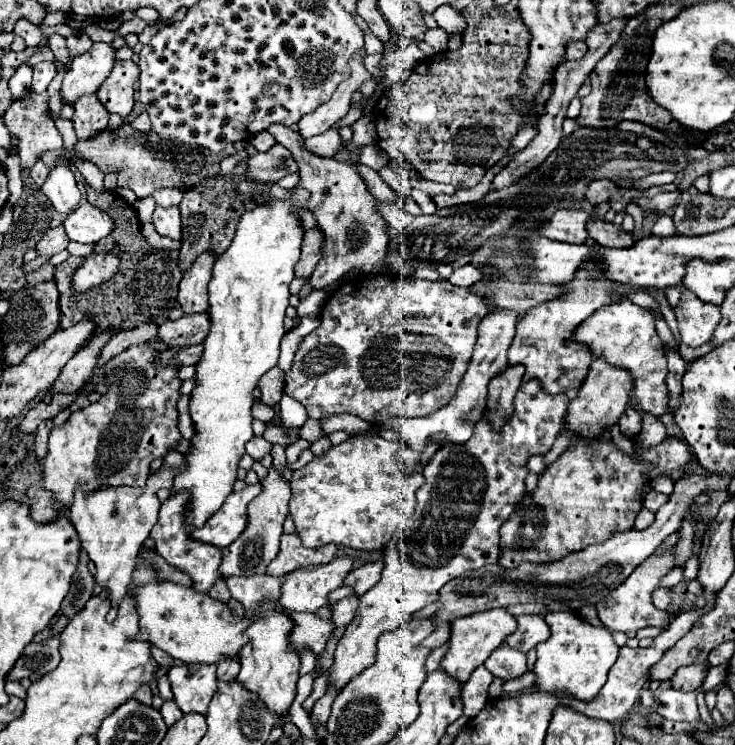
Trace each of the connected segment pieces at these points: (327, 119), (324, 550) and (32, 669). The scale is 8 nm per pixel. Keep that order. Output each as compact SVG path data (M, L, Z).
M361 50L357 56L353 56L349 60L349 66L351 66L349 80L345 80L345 82L339 84L339 88L335 90L335 94L331 96L329 102L321 104L315 112L311 112L311 114L307 114L307 116L303 116L299 120L299 134L301 134L301 138L323 134L337 120L341 120L341 118L347 116L349 104L351 104L351 94L355 90L359 90L359 86L365 80L371 80L371 74L363 66L363 58L365 58L365 50Z
M281 534L281 550L277 558L267 566L269 576L285 576L295 568L327 564L335 558L337 546L325 544L321 548L305 548L297 534Z
M55 636L55 638L49 638L45 640L43 644L27 644L21 658L17 660L17 664L13 666L11 674L9 674L9 680L21 680L21 678L29 678L33 674L47 674L51 672L53 668L57 668L57 664L61 662L61 656L59 656L59 644L61 640Z

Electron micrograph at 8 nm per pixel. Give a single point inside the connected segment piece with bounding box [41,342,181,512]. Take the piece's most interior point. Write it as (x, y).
(112, 442)

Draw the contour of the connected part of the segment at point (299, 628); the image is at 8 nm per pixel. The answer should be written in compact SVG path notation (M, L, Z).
M323 606L311 614L297 614L297 612L285 612L285 614L293 620L293 630L289 634L289 648L295 654L301 654L301 650L309 648L315 656L319 656L335 630L331 628L331 606Z

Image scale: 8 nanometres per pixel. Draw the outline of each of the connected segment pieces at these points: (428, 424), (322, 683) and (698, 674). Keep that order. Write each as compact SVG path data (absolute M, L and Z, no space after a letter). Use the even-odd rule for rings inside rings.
M499 310L493 314L487 314L479 324L479 338L475 344L475 352L471 358L471 364L457 388L457 394L451 398L451 402L443 408L439 408L433 414L421 416L421 418L407 418L393 422L395 430L399 432L400 440L411 450L421 452L419 470L423 470L431 456L443 446L443 444L465 444L473 434L473 424L481 418L485 404L487 404L487 384L491 378L501 374L507 368L507 350L511 346L511 340L515 336L515 324L517 316L511 310Z
M328 671L321 674L314 682L313 689L309 697L303 702L304 710L310 714L315 702L321 698L327 690Z
M707 662L679 668L677 674L671 678L671 688L677 688L681 692L693 692L693 690L697 690L703 684L705 676L707 676L707 668L709 668Z

